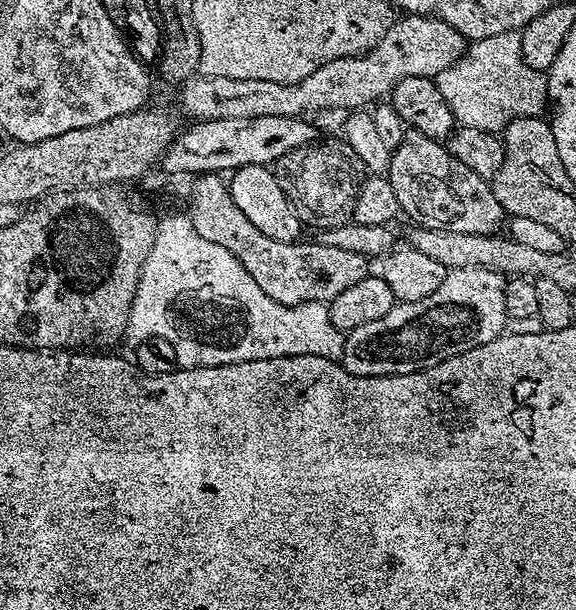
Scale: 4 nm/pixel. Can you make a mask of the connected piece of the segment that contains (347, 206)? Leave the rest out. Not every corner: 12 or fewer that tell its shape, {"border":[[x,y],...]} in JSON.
{"border":[[328,147],[274,165],[301,224],[340,227],[354,213],[357,168]]}

